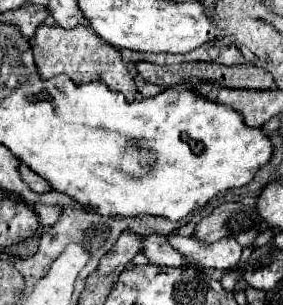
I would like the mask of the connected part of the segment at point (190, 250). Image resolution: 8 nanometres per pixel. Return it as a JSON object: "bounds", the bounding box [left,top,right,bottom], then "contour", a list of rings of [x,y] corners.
{"bounds":[167,234,241,270],"contour":[[[179,234],[167,236],[167,242],[175,250],[179,250],[183,256],[187,256],[191,262],[205,266],[205,268],[229,270],[241,258],[241,246],[231,236],[225,236],[225,238],[221,238],[221,240],[217,240],[209,246],[199,246],[197,240],[185,238],[185,236],[179,236]]]}

